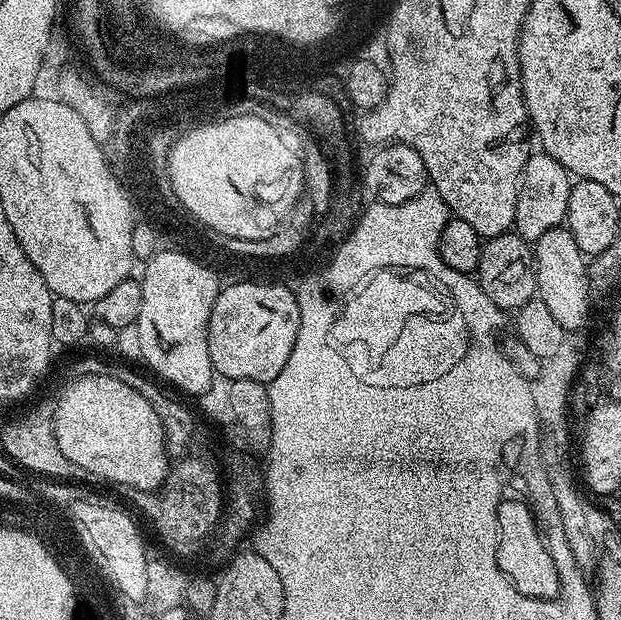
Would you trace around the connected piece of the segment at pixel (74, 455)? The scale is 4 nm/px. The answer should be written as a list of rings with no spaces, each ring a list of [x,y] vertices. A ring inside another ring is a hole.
[[[97,378],[81,382],[81,385],[71,383],[61,402],[61,411],[58,413],[58,424],[53,429],[55,439],[59,443],[59,451],[67,455],[67,459],[76,461],[81,470],[92,467],[95,473],[105,473],[111,478],[110,485],[126,485],[129,489],[138,491],[157,491],[165,484],[165,479],[171,468],[169,450],[165,448],[163,427],[159,423],[159,415],[139,391],[127,387],[121,378]]]

